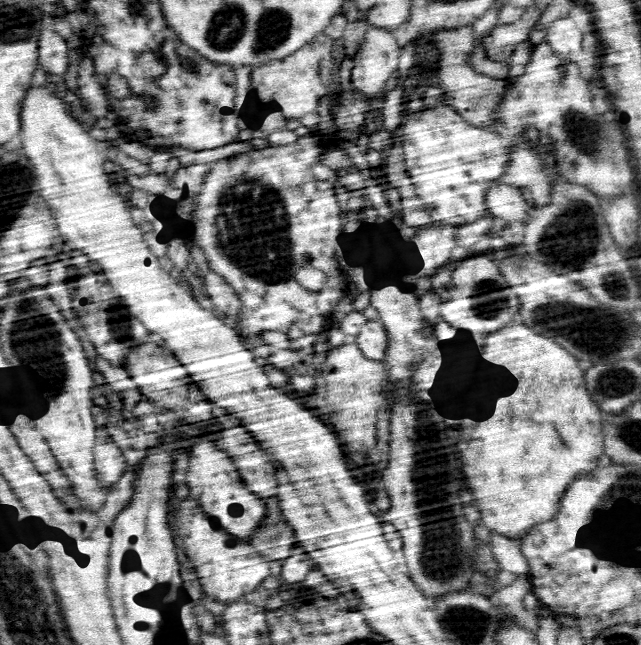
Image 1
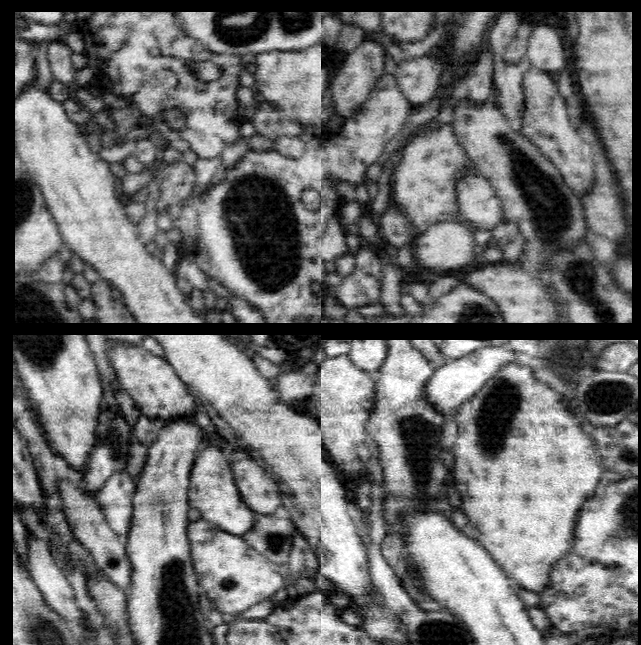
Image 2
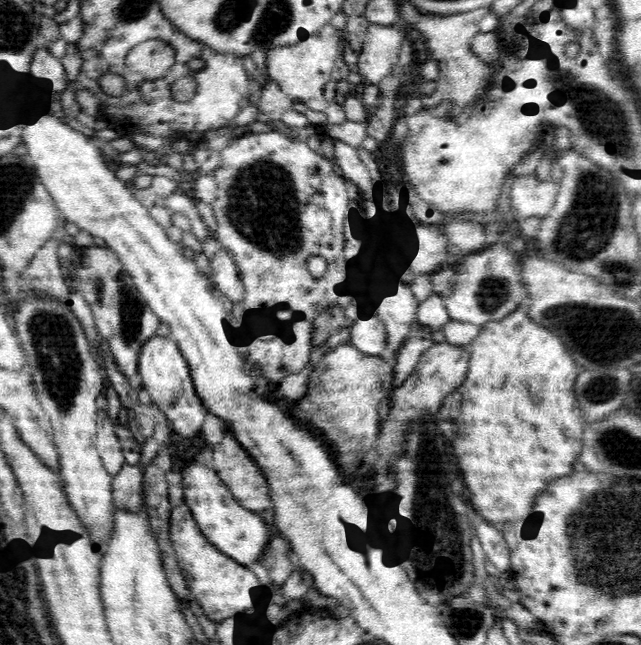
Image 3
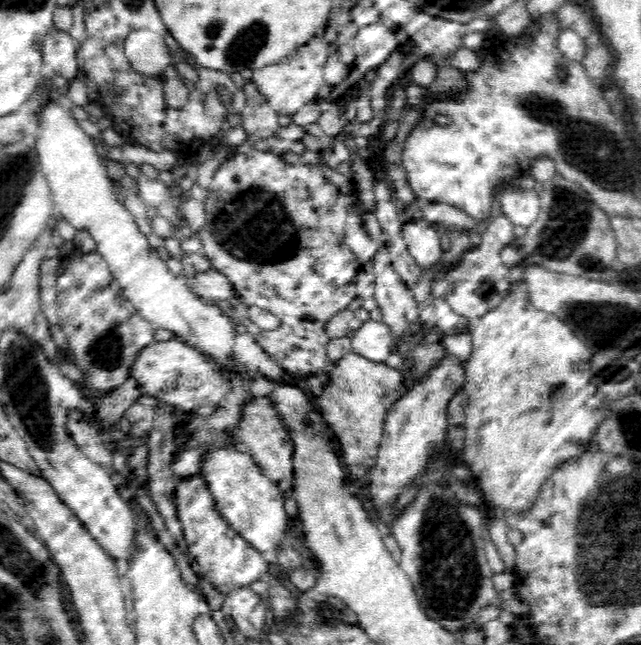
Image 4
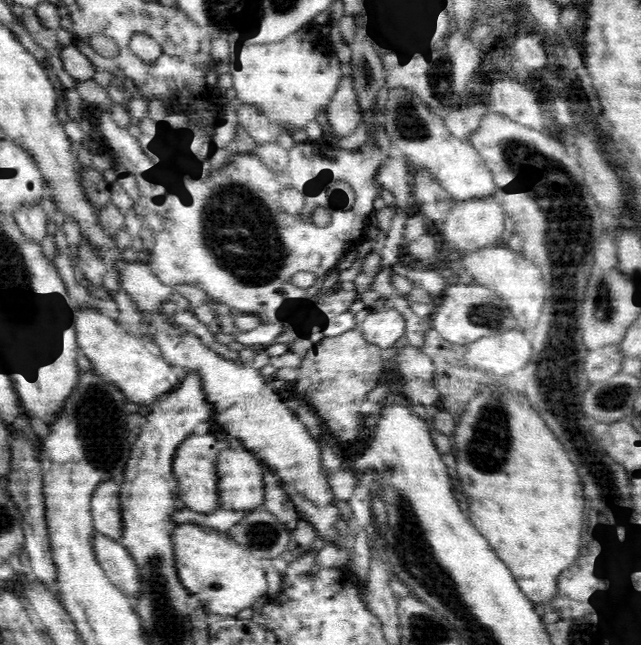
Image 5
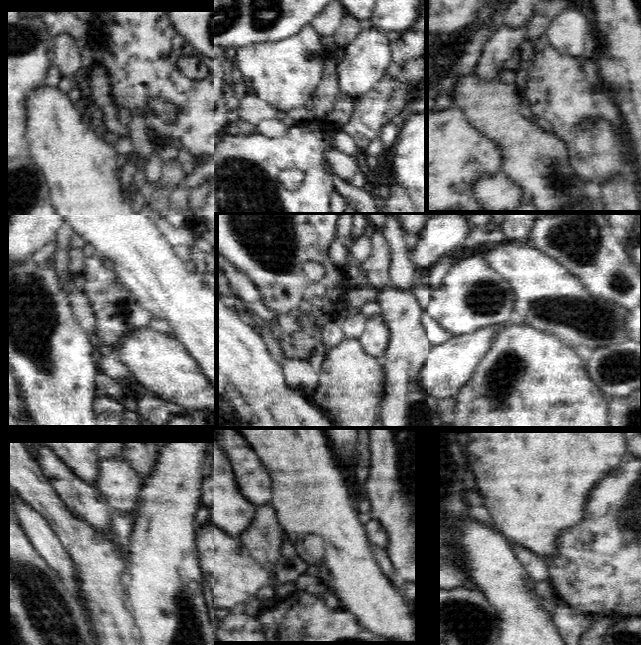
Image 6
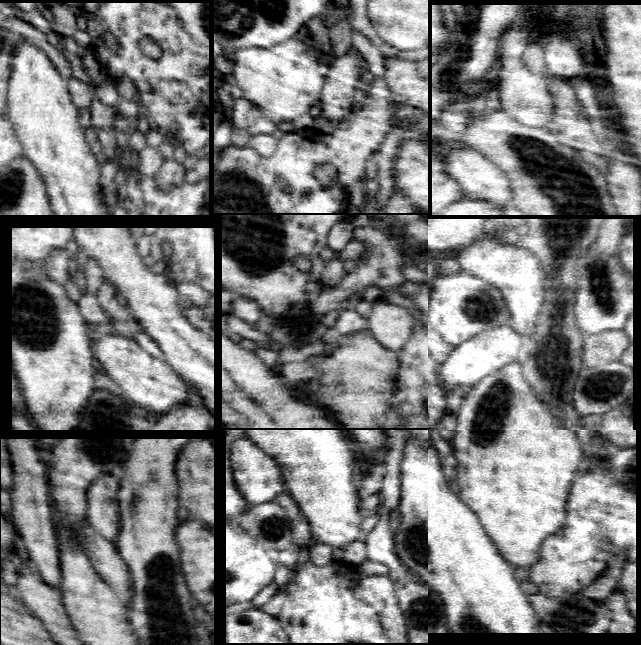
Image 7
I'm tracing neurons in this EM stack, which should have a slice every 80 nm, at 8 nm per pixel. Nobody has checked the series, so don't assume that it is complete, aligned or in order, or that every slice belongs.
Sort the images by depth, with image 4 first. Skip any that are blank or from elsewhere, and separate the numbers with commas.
4, 3, 1, 6, 2, 7, 5

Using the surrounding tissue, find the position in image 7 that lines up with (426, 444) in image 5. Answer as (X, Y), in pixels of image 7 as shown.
(428, 443)

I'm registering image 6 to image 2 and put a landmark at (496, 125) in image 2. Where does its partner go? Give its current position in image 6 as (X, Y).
(508, 112)

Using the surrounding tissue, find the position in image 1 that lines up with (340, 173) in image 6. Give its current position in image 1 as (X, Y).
(346, 180)

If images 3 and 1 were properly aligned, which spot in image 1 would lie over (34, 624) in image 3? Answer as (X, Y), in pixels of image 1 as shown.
(46, 628)

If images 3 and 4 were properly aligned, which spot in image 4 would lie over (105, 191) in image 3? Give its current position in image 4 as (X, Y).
(101, 190)

